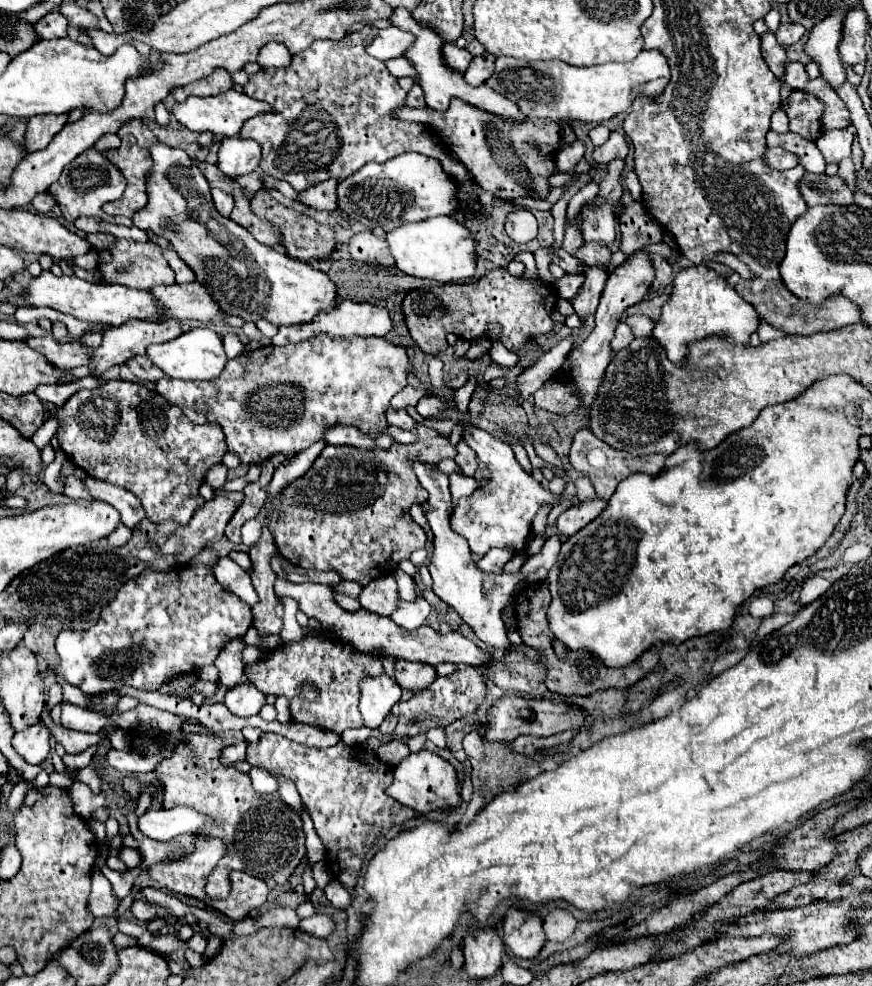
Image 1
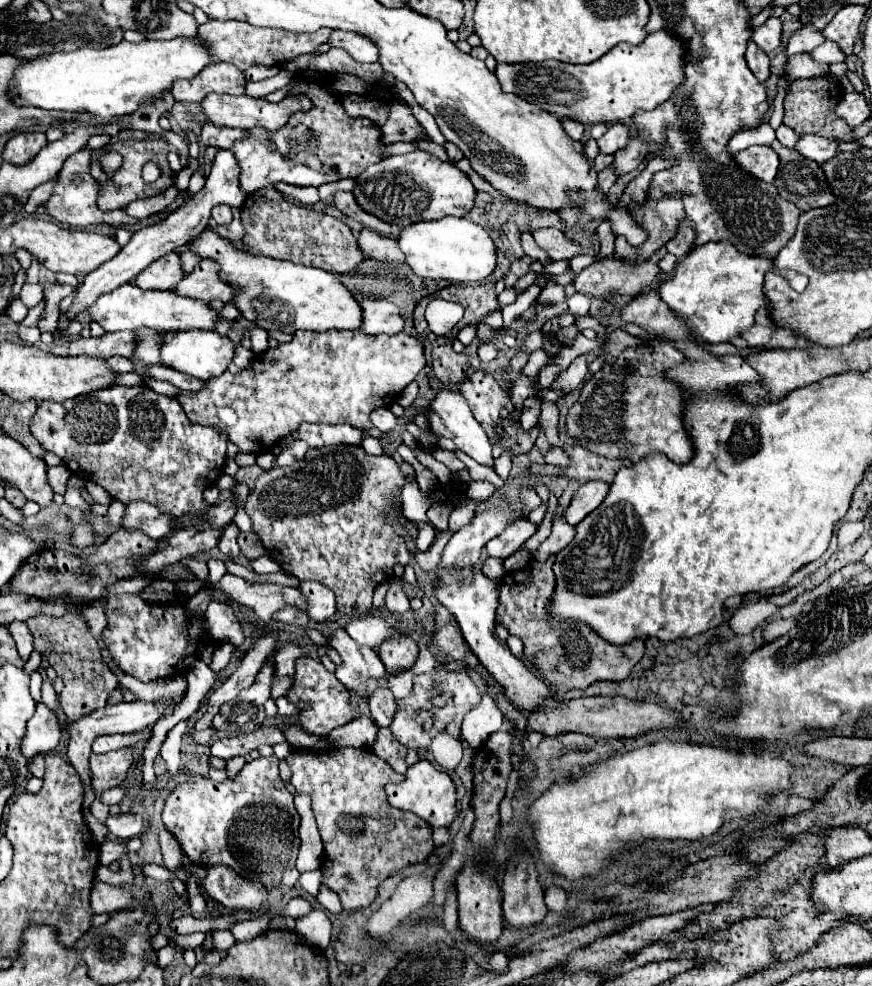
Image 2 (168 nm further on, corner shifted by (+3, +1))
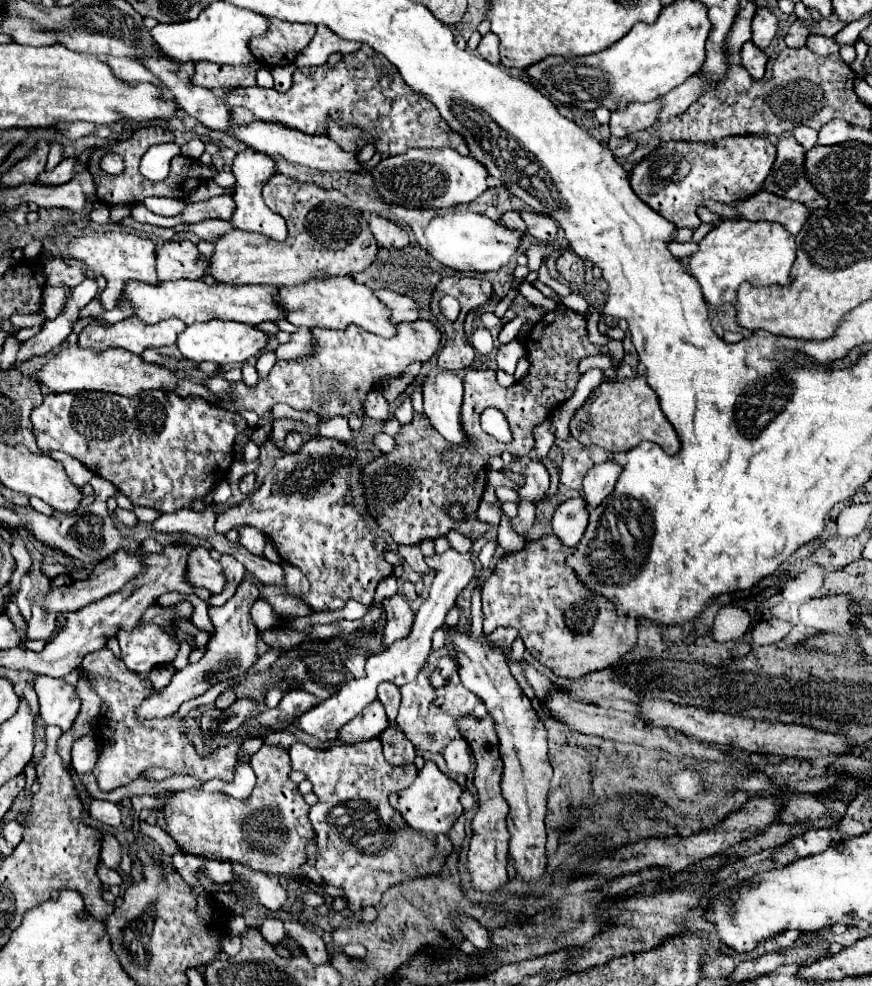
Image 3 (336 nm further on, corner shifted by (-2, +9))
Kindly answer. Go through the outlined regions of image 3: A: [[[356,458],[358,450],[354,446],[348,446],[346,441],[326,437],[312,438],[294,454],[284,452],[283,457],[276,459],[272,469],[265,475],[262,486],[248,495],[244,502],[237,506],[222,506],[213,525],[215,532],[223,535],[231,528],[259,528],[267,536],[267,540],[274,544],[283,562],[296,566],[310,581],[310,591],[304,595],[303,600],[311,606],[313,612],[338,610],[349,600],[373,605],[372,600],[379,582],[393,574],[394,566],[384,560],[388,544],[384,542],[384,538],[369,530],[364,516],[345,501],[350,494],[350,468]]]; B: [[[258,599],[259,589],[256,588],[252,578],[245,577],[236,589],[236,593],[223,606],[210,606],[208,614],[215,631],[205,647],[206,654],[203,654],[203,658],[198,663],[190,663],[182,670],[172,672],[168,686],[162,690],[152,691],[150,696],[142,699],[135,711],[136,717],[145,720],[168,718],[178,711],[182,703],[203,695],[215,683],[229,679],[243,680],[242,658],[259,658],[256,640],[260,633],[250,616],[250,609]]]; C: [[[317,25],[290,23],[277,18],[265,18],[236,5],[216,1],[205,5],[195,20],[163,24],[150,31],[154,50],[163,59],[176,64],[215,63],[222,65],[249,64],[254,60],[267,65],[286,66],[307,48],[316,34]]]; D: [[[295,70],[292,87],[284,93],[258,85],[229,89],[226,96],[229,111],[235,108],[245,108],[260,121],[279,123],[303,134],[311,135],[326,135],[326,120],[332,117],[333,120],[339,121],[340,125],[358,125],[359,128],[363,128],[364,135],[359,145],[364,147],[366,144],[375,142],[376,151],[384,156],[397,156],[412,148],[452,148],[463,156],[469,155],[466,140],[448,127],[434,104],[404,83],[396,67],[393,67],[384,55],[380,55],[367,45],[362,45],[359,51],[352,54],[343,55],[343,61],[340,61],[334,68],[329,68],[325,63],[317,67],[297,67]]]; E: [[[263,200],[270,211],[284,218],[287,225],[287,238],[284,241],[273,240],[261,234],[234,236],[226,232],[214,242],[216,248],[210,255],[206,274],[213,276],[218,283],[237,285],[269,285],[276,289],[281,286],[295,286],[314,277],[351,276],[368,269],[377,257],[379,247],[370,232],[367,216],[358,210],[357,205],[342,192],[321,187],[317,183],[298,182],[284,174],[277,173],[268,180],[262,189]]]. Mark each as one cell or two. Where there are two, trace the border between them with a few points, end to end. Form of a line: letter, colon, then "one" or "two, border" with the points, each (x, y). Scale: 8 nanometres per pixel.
A: one
B: one
C: two, border (267, 19), (267, 29), (260, 35), (253, 36), (248, 42), (249, 51), (255, 59)
D: one
E: one

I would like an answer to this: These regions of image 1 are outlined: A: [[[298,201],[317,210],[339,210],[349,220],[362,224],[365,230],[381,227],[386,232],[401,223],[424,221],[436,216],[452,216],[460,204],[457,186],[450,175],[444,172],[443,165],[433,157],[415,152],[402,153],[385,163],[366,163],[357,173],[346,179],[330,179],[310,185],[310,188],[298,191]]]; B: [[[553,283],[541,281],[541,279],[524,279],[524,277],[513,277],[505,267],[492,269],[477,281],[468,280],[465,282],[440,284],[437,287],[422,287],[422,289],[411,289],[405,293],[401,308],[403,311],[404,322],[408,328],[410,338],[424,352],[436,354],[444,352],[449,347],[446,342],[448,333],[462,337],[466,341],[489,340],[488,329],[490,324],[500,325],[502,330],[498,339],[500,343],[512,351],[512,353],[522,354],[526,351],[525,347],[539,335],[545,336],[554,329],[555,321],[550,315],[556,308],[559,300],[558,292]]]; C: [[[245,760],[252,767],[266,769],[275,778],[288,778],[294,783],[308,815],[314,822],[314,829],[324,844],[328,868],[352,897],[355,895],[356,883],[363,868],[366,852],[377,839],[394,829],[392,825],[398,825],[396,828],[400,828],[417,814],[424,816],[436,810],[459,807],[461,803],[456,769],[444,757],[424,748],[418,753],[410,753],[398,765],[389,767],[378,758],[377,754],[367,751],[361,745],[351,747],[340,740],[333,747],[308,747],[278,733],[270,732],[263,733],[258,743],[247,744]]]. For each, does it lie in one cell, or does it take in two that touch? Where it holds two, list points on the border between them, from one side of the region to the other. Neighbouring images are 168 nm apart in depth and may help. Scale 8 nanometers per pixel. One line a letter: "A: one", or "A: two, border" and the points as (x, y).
A: two, border (338, 180), (335, 189), (338, 209)
B: one
C: two, border (393, 767), (392, 780), (384, 790), (417, 813)

